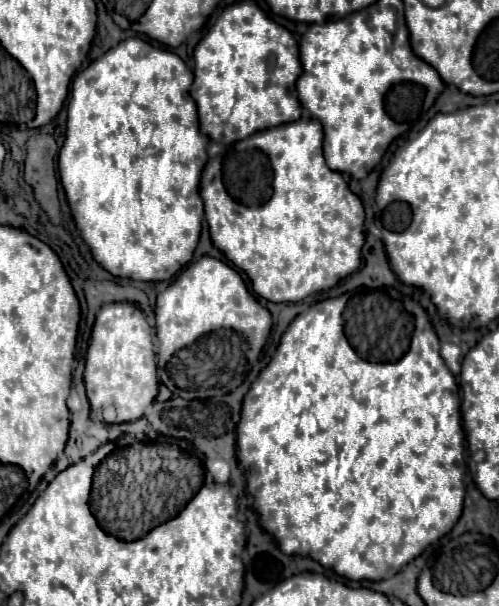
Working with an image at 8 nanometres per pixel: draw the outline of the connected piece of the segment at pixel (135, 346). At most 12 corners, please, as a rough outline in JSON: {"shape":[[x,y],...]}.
{"shape":[[103,304],[85,358],[91,410],[131,422],[157,396],[147,318]]}

